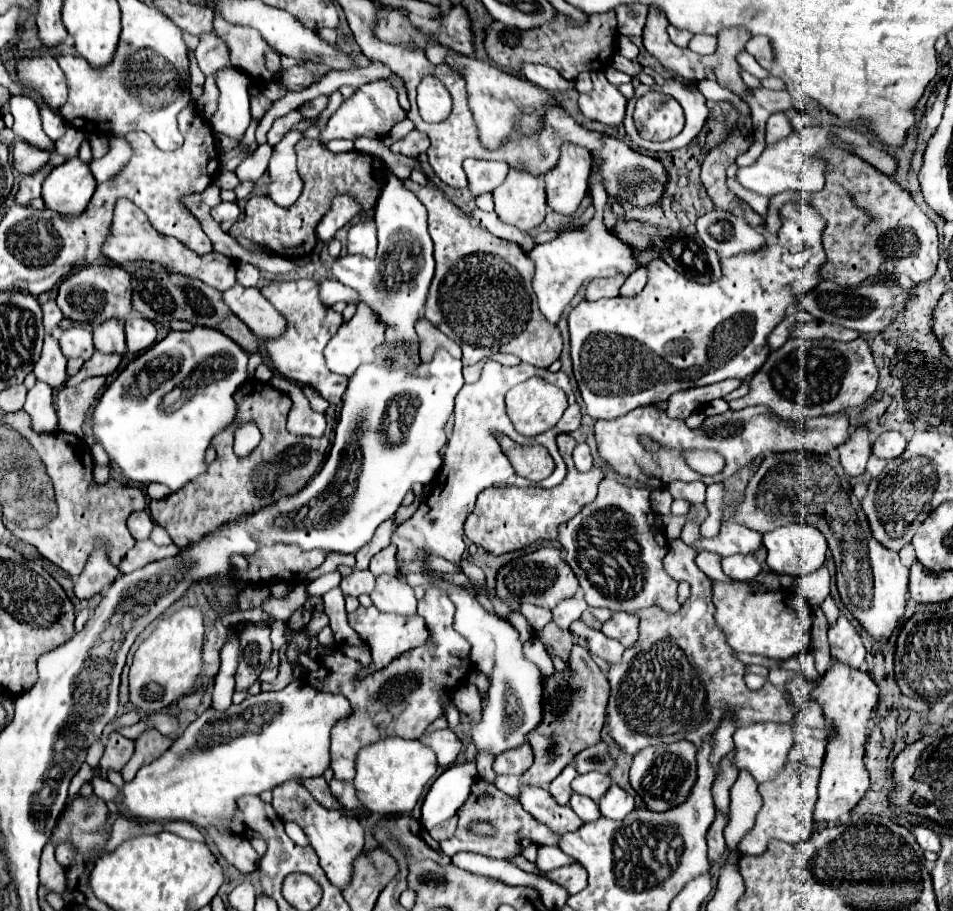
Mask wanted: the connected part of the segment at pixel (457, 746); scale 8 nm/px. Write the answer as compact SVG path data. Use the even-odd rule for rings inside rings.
M448 728L446 730L424 732L420 742L434 750L436 760L438 760L440 766L450 766L456 760L456 756L462 752L462 742Z

